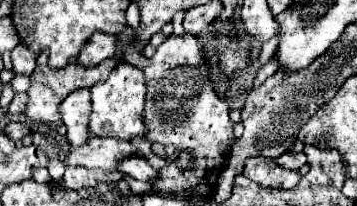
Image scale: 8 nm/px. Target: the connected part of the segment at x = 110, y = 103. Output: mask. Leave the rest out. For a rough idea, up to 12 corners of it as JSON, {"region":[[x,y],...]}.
{"region":[[119,63],[91,87],[97,137],[147,133],[143,71]]}

